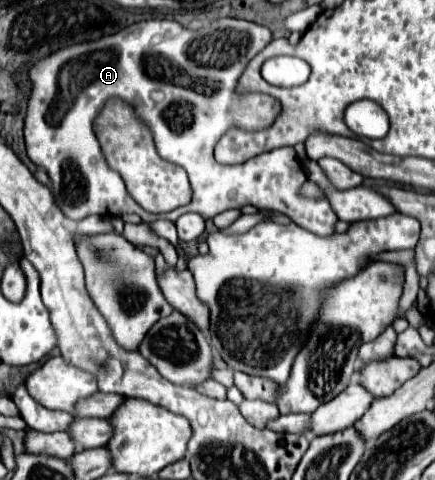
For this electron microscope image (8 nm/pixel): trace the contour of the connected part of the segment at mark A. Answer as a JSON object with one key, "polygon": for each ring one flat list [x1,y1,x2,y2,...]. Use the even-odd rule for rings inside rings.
{"polygon":[[233,17,217,19,199,31,185,29,173,19,149,19,129,25,115,35,101,37,99,41,69,45,37,65,31,73,33,93,25,119,27,155,35,165,47,169,61,211,75,221,87,215,137,213,149,223,155,219,177,221,179,215,189,211,199,213,203,219,213,219,217,213,243,205,273,211,273,205,267,205,267,201,281,201,283,215,319,237,331,237,335,233,337,217,355,223,391,215,393,207,385,197,377,197,375,189,335,189,317,161,303,161,305,177,293,147,261,153,241,165,219,165,213,159,213,147,229,127,261,129,271,125,281,110,280,103,269,95,249,93,237,97,235,93,237,77,269,41,271,31,267,27],[111,97,123,99,135,109,137,119,151,131,159,157,187,171,193,189,189,205,153,215,129,197,125,185,113,185,113,181,117,183,121,179,105,161,93,131,95,117],[305,179,317,183,327,197,299,201,299,189]]}

